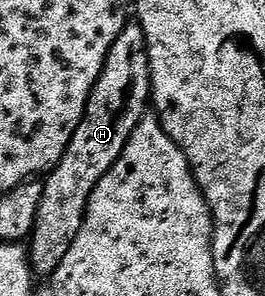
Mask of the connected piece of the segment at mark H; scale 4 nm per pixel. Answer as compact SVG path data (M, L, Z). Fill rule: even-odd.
M133 20L125 25L123 32L119 32L115 44L111 44L103 72L87 100L83 120L79 120L79 128L75 128L75 136L71 136L71 144L67 144L67 152L63 152L63 160L59 160L56 168L50 170L44 179L39 216L35 216L35 228L27 242L29 265L38 279L52 279L59 264L63 264L63 256L67 256L71 244L75 244L79 228L83 228L91 192L95 192L99 180L107 176L115 160L123 156L127 140L135 132L139 120L145 118L152 93L145 33L141 23Z

